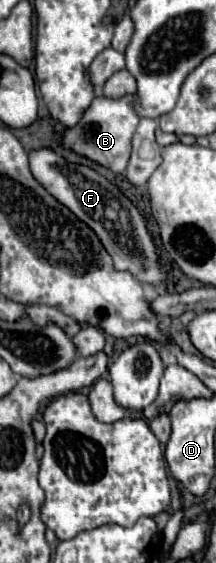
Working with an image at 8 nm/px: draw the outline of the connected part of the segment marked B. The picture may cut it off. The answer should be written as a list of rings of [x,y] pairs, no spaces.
[[[100,97],[90,103],[90,107],[84,111],[82,119],[74,127],[64,129],[58,135],[60,135],[60,143],[66,149],[110,169],[112,173],[124,173],[130,157],[130,141],[138,127],[138,121],[140,117],[132,109],[132,97],[124,97],[124,99]]]

